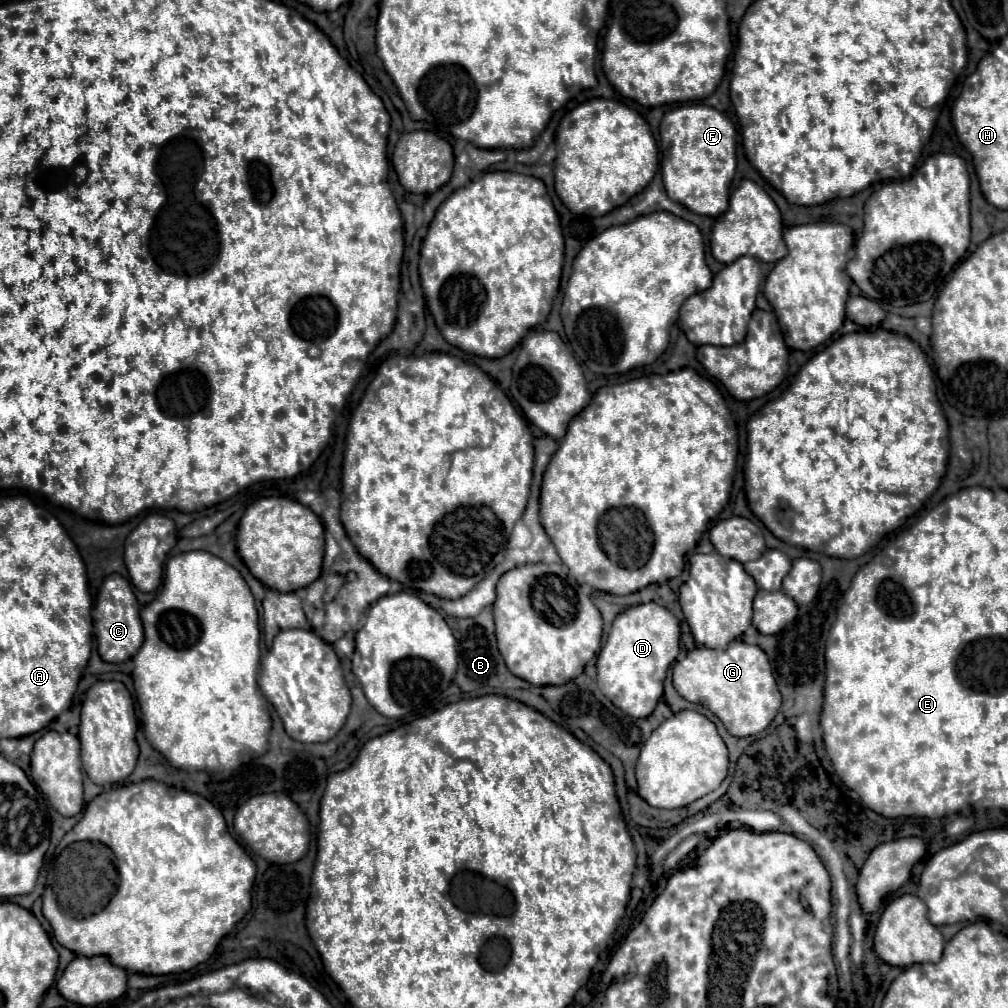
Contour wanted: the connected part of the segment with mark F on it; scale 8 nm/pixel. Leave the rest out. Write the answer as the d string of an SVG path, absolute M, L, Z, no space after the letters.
M685 104L667 112L659 126L661 176L667 196L695 214L713 218L723 214L735 174L735 136L737 130L727 114L711 106Z

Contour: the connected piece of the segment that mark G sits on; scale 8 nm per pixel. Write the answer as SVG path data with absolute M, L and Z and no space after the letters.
M741 640L725 650L695 648L673 664L673 686L689 702L709 708L733 736L753 736L763 732L781 706L781 694L771 672L767 654L759 646Z

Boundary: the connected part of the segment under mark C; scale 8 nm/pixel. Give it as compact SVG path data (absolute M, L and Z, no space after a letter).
M111 574L105 578L91 616L93 616L93 628L99 644L97 648L105 662L125 662L143 644L143 624L139 618L139 602L129 586L129 580L125 580L123 576Z

